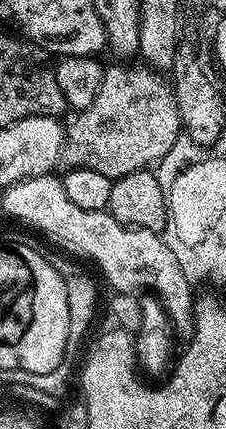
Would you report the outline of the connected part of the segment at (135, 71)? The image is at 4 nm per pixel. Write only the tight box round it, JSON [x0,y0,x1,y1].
[61,64,183,179]

